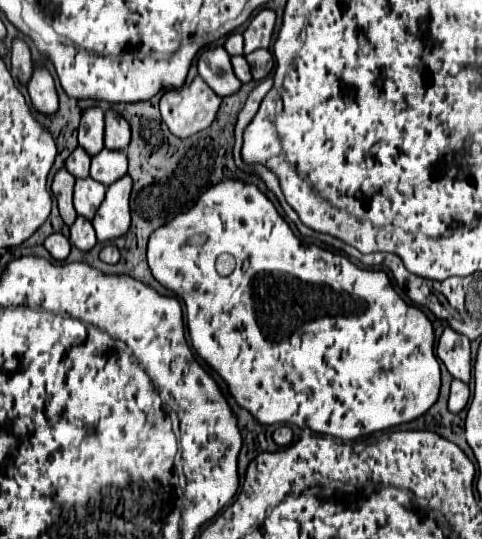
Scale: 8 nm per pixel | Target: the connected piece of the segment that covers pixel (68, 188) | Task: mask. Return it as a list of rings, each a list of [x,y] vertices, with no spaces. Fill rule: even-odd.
[[[60,168],[52,178],[52,194],[56,196],[56,202],[58,202],[58,208],[60,208],[60,216],[68,226],[76,220],[76,210],[72,206],[74,182],[76,182],[76,178],[72,174],[68,174],[66,168]]]

